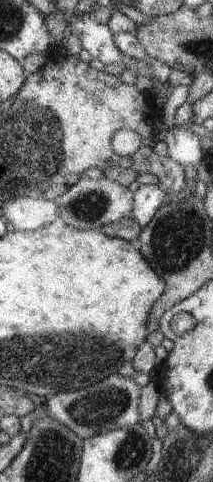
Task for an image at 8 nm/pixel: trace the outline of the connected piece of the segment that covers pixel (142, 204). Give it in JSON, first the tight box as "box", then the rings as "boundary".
{"box":[132,184,165,228],"boundary":[[[141,184],[139,188],[132,193],[132,217],[138,224],[144,228],[155,212],[161,207],[165,199],[165,187],[159,187],[155,184]]]}

